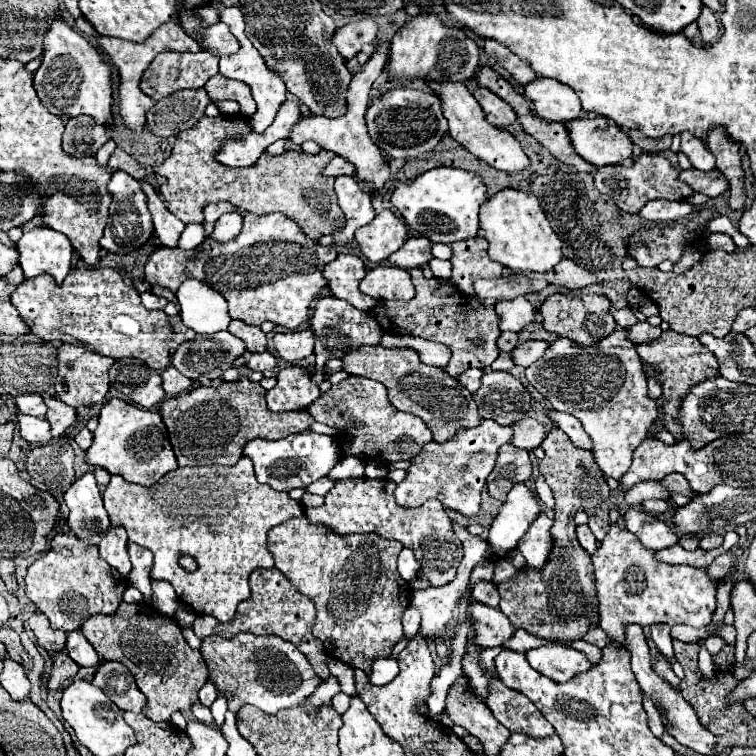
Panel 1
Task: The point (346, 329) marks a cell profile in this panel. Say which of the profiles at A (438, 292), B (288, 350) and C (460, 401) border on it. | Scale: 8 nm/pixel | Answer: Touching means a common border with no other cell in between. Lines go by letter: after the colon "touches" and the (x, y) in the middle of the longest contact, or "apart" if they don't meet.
A: touches (376, 322)
B: touches (314, 339)
C: touches (359, 347)

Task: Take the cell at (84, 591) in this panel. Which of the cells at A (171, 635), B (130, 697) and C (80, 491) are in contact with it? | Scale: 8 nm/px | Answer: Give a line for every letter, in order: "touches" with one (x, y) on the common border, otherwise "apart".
A: touches (100, 613)
B: apart
C: touches (82, 540)

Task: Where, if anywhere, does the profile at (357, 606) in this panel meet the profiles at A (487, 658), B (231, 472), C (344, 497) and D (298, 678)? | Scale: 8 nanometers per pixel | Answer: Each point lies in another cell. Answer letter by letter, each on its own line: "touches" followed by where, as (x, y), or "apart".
A: apart
B: touches (271, 530)
C: touches (352, 533)
D: apart

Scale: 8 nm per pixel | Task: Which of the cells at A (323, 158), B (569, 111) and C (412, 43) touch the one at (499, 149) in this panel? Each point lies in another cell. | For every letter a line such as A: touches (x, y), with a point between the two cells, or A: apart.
A: apart
B: apart
C: touches (444, 81)

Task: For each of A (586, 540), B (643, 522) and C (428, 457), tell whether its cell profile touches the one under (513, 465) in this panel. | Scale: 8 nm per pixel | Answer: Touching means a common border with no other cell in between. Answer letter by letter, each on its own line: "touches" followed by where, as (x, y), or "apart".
A: apart
B: apart
C: touches (494, 463)

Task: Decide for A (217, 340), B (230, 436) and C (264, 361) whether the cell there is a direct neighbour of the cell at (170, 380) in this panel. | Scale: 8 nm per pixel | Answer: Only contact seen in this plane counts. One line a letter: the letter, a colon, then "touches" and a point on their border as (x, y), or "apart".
A: touches (182, 374)
B: touches (181, 392)
C: apart

